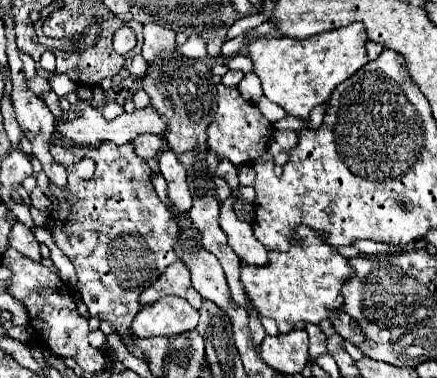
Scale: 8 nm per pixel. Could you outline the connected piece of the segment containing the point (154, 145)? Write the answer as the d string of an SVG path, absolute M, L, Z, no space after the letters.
M141 134L137 136L137 140L133 140L133 146L135 146L135 154L147 160L147 158L153 158L161 150L163 138L157 134Z

